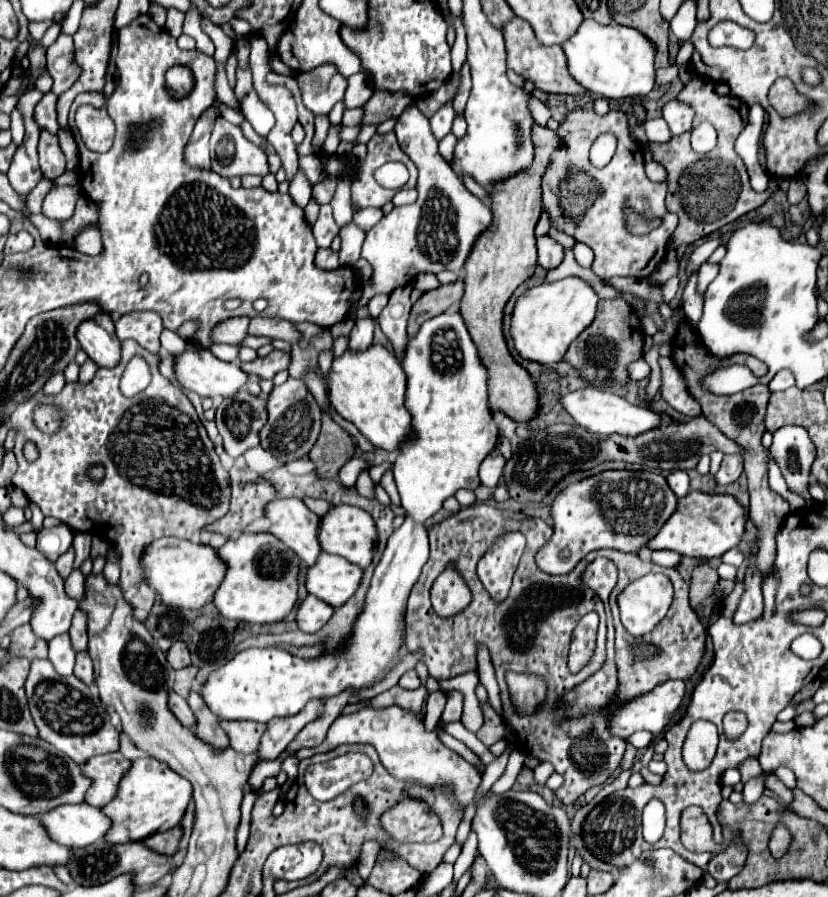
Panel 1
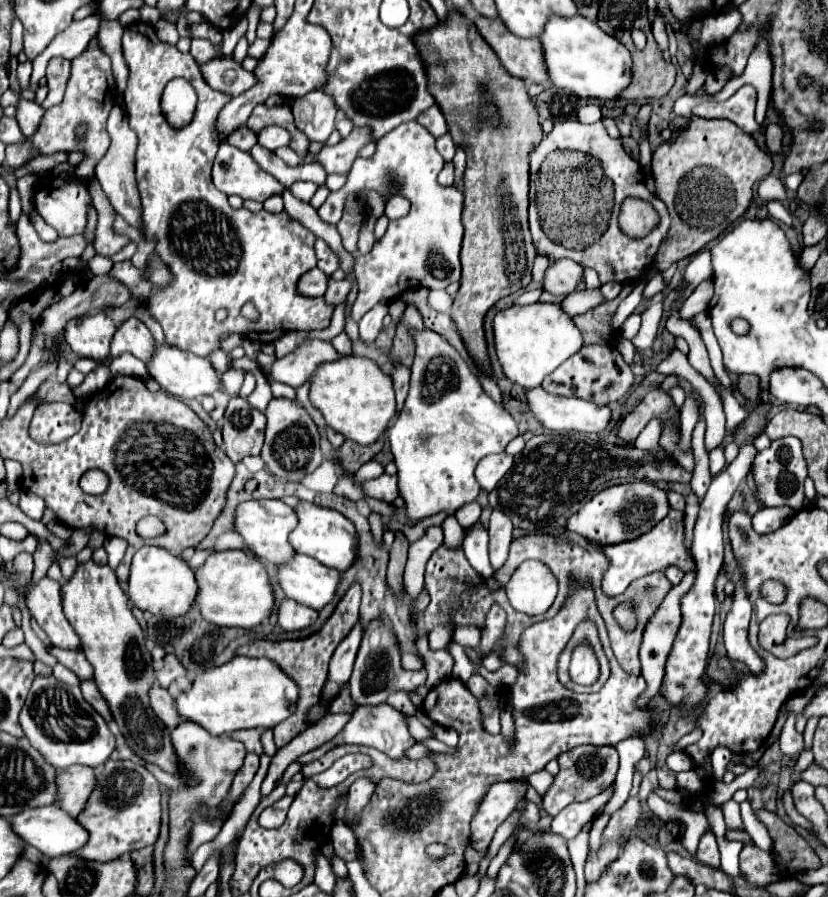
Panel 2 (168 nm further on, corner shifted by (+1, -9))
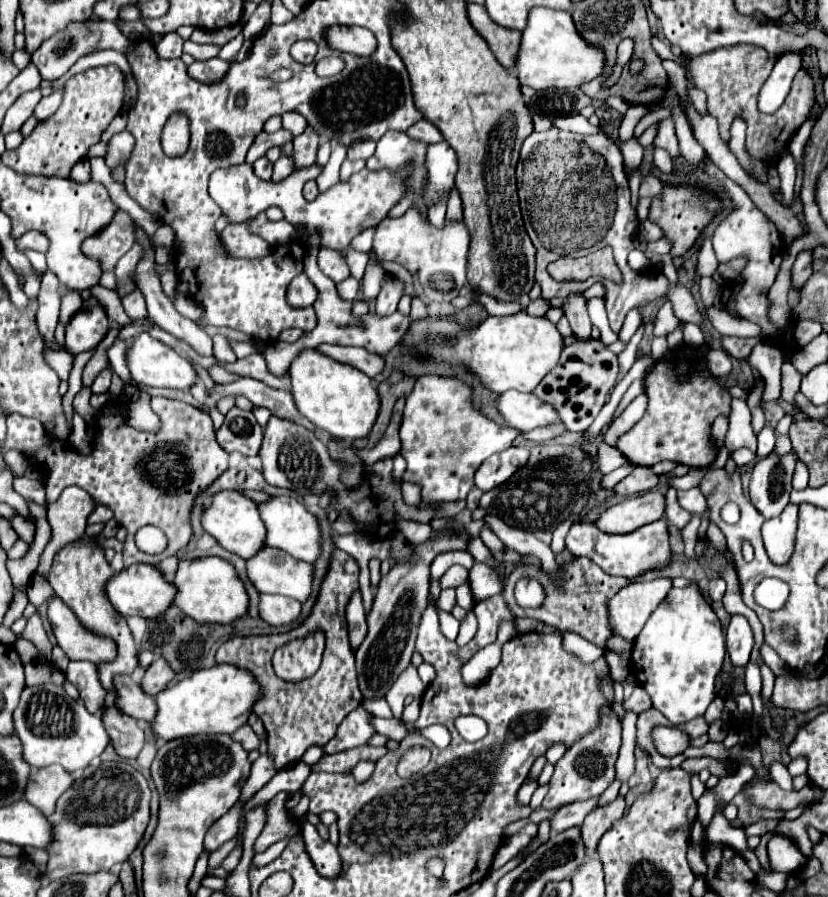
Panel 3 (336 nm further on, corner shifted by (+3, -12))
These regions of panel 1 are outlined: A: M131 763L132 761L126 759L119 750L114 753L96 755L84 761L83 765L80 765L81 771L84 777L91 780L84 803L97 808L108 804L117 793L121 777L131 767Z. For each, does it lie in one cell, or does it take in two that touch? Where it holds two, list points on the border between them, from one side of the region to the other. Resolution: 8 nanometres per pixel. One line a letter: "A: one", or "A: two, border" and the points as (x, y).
A: one

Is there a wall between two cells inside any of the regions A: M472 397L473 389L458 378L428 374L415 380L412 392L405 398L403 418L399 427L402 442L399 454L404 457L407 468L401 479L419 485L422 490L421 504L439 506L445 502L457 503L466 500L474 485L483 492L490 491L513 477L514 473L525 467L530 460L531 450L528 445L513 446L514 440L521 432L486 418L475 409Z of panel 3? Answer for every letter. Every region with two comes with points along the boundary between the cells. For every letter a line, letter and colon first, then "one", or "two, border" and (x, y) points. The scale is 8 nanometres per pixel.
A: two, border (512, 446), (510, 445), (504, 450), (488, 456), (477, 467), (474, 474), (475, 484)

